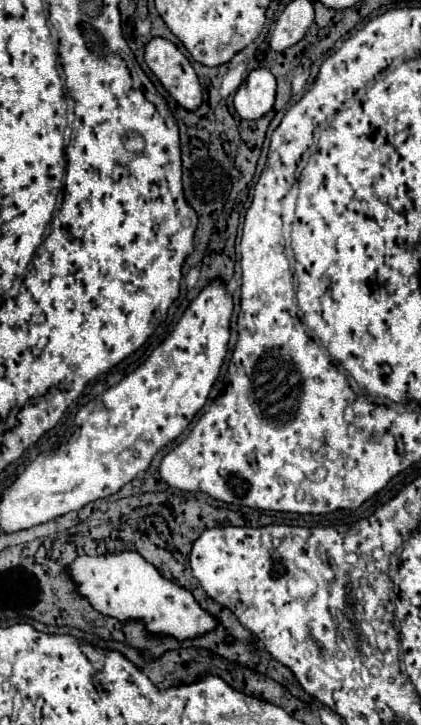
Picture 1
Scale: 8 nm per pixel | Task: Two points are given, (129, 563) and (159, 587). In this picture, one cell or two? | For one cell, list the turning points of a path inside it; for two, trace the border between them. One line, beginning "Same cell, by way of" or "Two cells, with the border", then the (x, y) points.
Same cell, by way of (144, 579)

